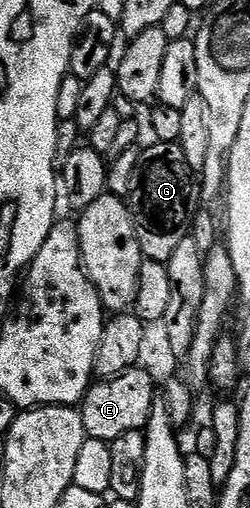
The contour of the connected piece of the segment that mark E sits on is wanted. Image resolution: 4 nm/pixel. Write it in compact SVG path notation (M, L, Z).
M139 366L130 367L128 371L122 371L112 379L99 379L92 382L78 408L79 416L83 418L83 428L87 438L111 443L125 433L142 432L157 400L155 388L157 388L155 379Z

